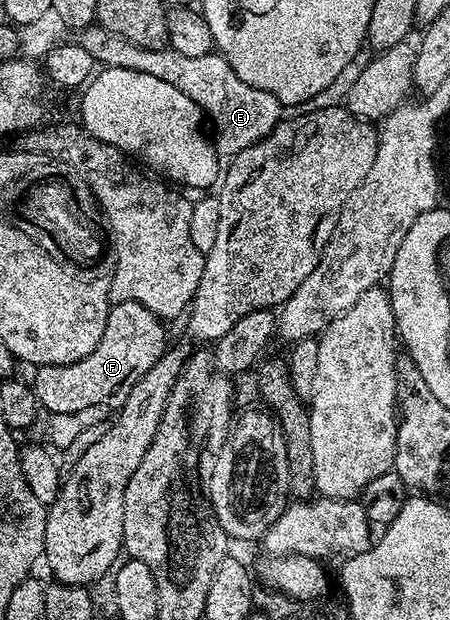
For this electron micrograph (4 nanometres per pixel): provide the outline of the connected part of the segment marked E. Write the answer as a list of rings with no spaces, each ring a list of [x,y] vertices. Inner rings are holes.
[[[100,23],[88,25],[86,29],[76,30],[75,44],[83,47],[91,55],[98,66],[111,68],[131,68],[146,72],[157,79],[179,88],[192,102],[211,117],[215,129],[213,142],[218,156],[232,157],[241,150],[261,141],[283,119],[281,101],[275,99],[270,92],[259,91],[244,83],[225,57],[218,53],[205,56],[187,56],[183,52],[168,47],[164,49],[148,49],[131,43],[131,39],[123,39],[123,35],[115,35],[115,31],[105,29]]]

